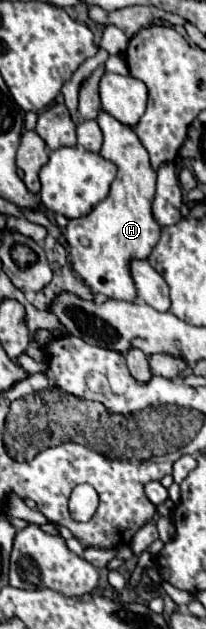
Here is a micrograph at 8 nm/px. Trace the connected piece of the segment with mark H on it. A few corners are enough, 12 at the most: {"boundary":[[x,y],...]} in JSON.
{"boundary":[[101,113],[99,153],[119,167],[107,199],[71,219],[71,269],[135,301],[129,271],[161,235],[157,173],[131,127]]}

